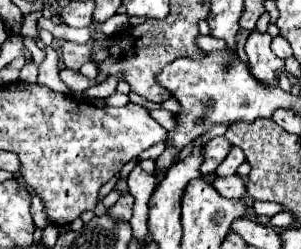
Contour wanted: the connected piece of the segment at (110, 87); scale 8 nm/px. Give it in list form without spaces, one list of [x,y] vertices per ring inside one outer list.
[[[114,75],[108,78],[107,80],[97,84],[96,86],[88,88],[84,93],[74,93],[73,96],[78,98],[79,100],[83,100],[84,95],[88,95],[89,97],[94,98],[106,98],[116,92],[117,84],[121,80],[121,75]]]

